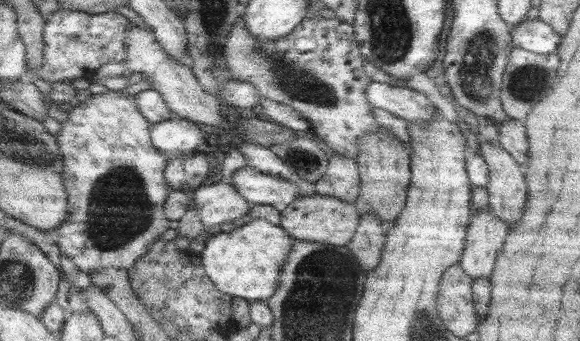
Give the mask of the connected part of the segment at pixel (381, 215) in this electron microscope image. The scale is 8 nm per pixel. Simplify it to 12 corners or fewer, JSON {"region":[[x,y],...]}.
{"region":[[380,127],[356,155],[356,211],[384,235],[410,185],[410,155]]}

